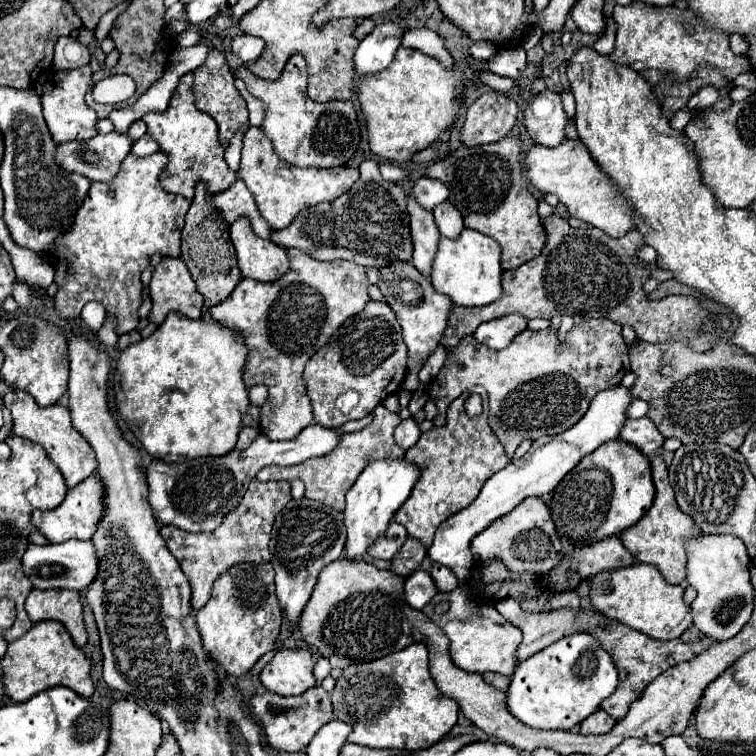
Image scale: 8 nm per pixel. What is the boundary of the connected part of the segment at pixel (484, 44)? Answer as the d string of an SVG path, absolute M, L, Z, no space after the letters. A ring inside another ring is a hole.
M489 41L474 42L469 48L469 54L476 60L488 60L498 51L498 46Z

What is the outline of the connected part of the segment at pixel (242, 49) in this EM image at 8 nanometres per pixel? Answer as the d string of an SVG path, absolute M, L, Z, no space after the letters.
M239 34L233 38L231 48L235 54L239 54L243 58L243 62L251 62L257 60L261 50L263 50L263 40L257 36L249 36L249 34Z

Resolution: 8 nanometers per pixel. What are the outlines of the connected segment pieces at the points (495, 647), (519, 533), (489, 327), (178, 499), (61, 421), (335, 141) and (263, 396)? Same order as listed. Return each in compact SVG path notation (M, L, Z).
M459 586L449 594L441 592L439 602L449 602L449 610L445 614L437 614L435 604L431 602L423 608L423 612L433 622L437 622L447 634L447 638L451 640L451 658L459 668L467 672L475 672L475 674L497 672L503 676L511 676L519 662L517 648L523 640L521 630L515 628L511 622L507 622L493 606L479 606L479 608L471 606L469 594L471 592L467 586Z
M525 498L509 514L497 518L491 526L487 526L481 534L473 538L471 552L477 560L501 558L505 566L513 572L535 572L535 574L551 572L563 558L561 542L555 524L551 520L551 512L541 498Z
M511 314L511 316L503 316L503 318L495 318L491 322L483 322L477 328L477 342L489 346L491 350L503 350L505 346L511 344L511 340L523 332L527 326L527 320L523 316Z
M311 424L299 434L299 438L287 442L271 442L267 436L259 434L247 450L231 450L225 456L197 458L179 464L153 460L147 468L149 504L155 512L155 518L159 516L161 524L173 524L187 532L215 530L223 522L223 518L239 506L249 486L249 480L253 480L261 468L271 464L295 466L301 464L303 460L325 456L339 444L339 440L341 440L339 430L327 430L319 424Z
M11 390L3 396L3 404L11 410L13 414L13 432L21 438L29 438L37 444L41 444L45 448L45 452L49 454L49 458L57 464L57 468L61 470L61 474L65 476L65 482L69 488L77 486L81 480L85 480L87 476L91 476L97 468L95 462L95 454L93 448L87 444L87 440L73 428L71 424L71 416L69 410L61 404L53 404L47 408L41 408L35 398L29 392L21 392L21 390Z
M295 54L289 58L279 80L263 80L243 66L237 76L245 82L247 90L265 102L267 118L263 122L263 132L273 142L273 148L279 158L291 166L311 166L311 168L337 168L345 166L357 152L361 130L357 112L351 100L337 100L327 104L311 102L307 96L307 70L305 58Z
M263 386L249 388L249 400L251 400L253 406L261 408L265 404L265 400L267 400L267 388L263 388Z

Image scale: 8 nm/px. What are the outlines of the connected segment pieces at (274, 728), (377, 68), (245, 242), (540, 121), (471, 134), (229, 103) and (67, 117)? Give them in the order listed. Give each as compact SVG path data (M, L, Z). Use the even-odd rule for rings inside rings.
M315 686L315 688L307 690L305 694L291 696L291 698L283 698L275 692L265 692L265 694L253 696L251 698L251 712L255 714L255 718L259 722L263 722L267 742L273 748L285 750L285 752L297 752L297 750L307 748L307 744L313 740L313 736L319 732L319 728L323 724L331 722L333 704L331 704L331 698L325 692L325 688Z
M393 22L377 24L377 28L369 36L365 36L355 50L353 56L355 72L359 76L367 76L385 70L401 44L401 36L403 36L401 26Z
M241 216L231 224L231 240L237 252L239 270L247 278L255 278L259 282L273 282L289 270L287 250L271 240L259 238L249 218Z
M543 90L531 98L525 110L527 134L543 146L559 146L565 140L569 116L561 106L561 96L553 90Z
M501 92L481 94L465 112L465 124L459 134L459 142L467 146L479 146L501 140L517 122L517 104Z
M211 48L205 64L201 64L193 72L193 76L195 76L195 86L193 86L193 90L195 90L195 106L213 116L213 120L219 126L219 142L221 142L223 148L227 148L231 138L235 136L235 132L249 124L249 114L247 114L247 104L245 104L243 96L235 88L235 78L231 74L223 54L219 50Z
M89 66L83 68L73 68L73 70L63 70L53 74L47 84L45 84L45 92L41 96L43 102L43 116L45 122L49 126L49 132L53 136L53 140L57 144L63 142L71 142L71 140L89 140L91 136L97 134L97 112L93 108L89 108L85 104L85 94L89 90L89 82L91 82L93 70Z

